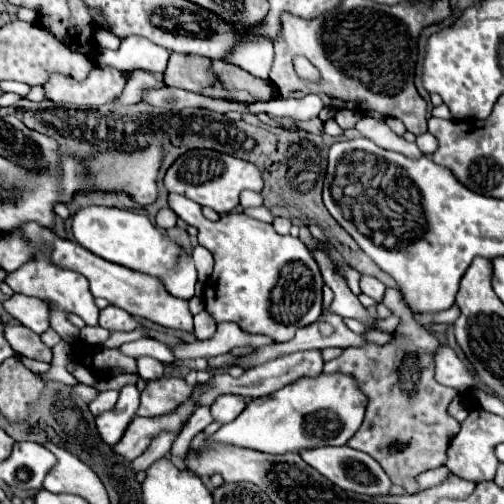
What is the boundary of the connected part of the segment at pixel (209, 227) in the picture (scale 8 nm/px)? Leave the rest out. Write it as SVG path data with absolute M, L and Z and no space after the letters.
M169 194L169 206L181 220L197 228L199 244L211 250L215 258L215 270L203 288L203 302L217 322L237 322L239 326L243 326L243 330L251 334L267 334L275 342L283 342L291 340L291 336L295 336L299 328L319 320L323 312L323 278L309 248L299 238L281 236L273 230L271 224L249 218L241 212L223 214L217 222L211 222L199 212L199 204L179 194Z

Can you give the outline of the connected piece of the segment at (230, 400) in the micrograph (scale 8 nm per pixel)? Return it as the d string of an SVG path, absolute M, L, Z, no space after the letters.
M219 396L211 406L211 416L219 424L227 424L239 416L239 412L245 408L245 400L241 396Z

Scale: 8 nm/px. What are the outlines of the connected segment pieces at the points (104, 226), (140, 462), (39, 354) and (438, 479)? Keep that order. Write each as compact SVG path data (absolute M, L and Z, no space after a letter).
M85 206L71 216L71 230L75 240L93 254L99 254L101 258L127 266L131 270L141 270L159 276L173 296L187 300L193 298L197 270L193 266L191 256L187 256L187 252L177 242L165 238L145 214L109 206Z
M182 427L177 432L162 432L149 444L149 448L139 456L139 458L135 458L133 460L133 466L135 466L135 470L147 470L155 460L159 460L159 458L163 458L163 456L167 456L169 454L169 450L171 450L171 444L173 444L173 438L176 438Z
M5 326L5 336L11 348L25 358L35 358L43 362L51 362L51 348L41 342L41 338L25 326Z
M445 466L441 468L435 468L435 470L427 470L427 472L421 472L421 476L415 478L417 486L421 490L427 490L427 488L433 488L433 486L439 486L441 482L445 482L449 478L449 472Z

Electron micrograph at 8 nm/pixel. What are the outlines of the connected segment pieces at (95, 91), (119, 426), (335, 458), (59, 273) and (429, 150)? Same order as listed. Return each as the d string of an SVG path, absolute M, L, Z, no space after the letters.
M95 66L91 76L83 82L75 82L65 76L51 76L51 80L43 86L47 98L57 104L73 104L77 108L87 106L95 108L111 102L121 94L125 86L125 76L115 68Z
M127 384L119 392L119 400L111 412L103 412L95 418L97 428L103 436L103 442L117 444L119 438L125 434L125 428L135 418L135 412L139 408L139 392L133 384Z
M325 446L325 448L313 448L313 450L305 450L299 452L303 456L303 460L313 466L317 472L321 472L327 480L331 480L335 486L343 488L343 490L351 490L357 494L367 494L367 496L381 496L381 494L389 494L389 488L393 486L391 478L387 476L387 472L381 468L381 464L377 460L373 460L369 454L355 450L351 446Z
M39 254L37 258L33 258L31 262L23 264L19 270L11 272L5 282L11 286L13 292L21 292L25 296L35 296L41 300L47 300L53 304L51 310L51 328L67 342L73 342L79 336L79 330L65 318L67 312L73 312L77 316L81 316L85 320L87 326L97 326L97 318L99 318L99 308L93 304L93 296L89 292L89 282L87 278L83 278L77 272L71 270L63 270L55 264L49 262L47 254Z
M425 132L425 134L421 134L421 136L417 136L417 146L419 146L419 150L423 152L423 154L433 154L435 150L437 150L437 140L435 140L435 136L433 134L429 134L429 132Z

